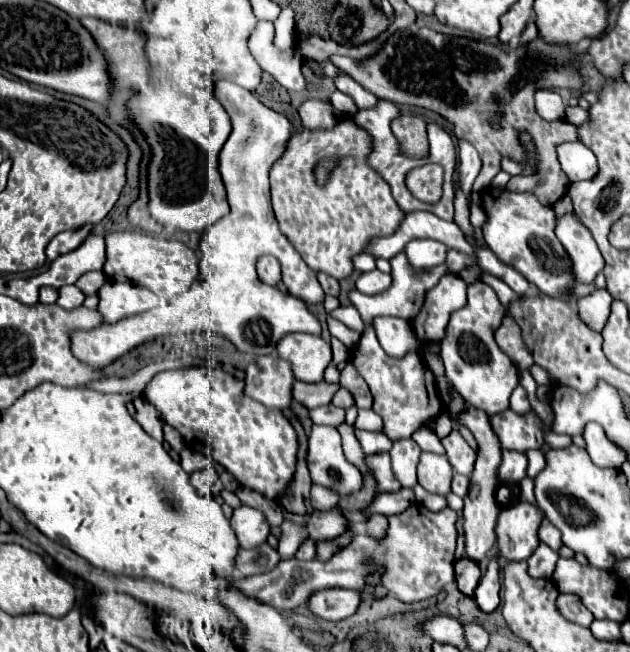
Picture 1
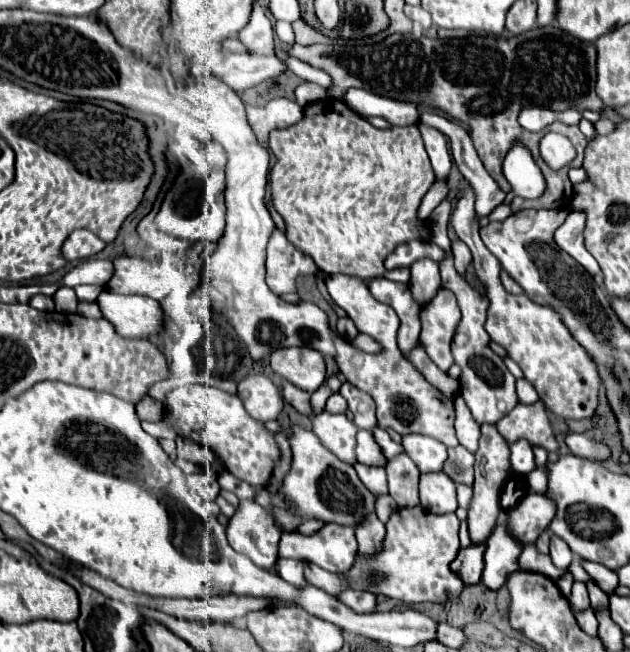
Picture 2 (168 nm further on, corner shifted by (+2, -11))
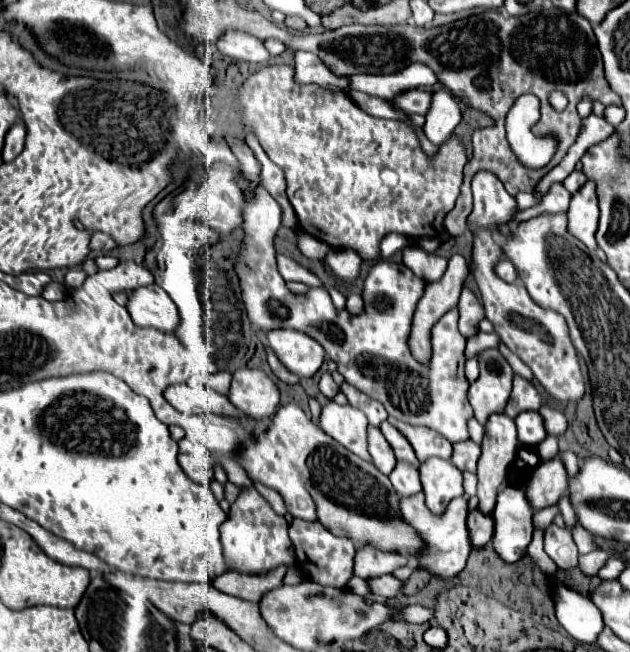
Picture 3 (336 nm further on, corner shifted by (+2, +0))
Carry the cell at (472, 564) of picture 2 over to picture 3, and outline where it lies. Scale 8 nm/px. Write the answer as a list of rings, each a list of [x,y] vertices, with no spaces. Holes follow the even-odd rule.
[[[472,510],[468,514],[468,530],[472,548],[484,548],[484,544],[492,538],[492,516],[484,516],[480,510]]]

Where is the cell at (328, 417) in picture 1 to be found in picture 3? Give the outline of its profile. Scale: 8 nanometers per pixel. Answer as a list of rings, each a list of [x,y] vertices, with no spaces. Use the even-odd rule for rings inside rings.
[[[330,400],[322,408],[318,424],[326,434],[330,434],[344,448],[348,448],[350,452],[354,452],[356,456],[360,456],[366,462],[372,460],[366,450],[368,422],[366,422],[366,416],[358,408],[354,408],[350,404],[340,406],[334,400]]]

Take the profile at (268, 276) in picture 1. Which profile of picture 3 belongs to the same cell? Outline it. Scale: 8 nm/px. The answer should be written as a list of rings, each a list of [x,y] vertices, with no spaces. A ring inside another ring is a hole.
[[[278,254],[276,260],[278,260],[278,272],[280,272],[280,276],[282,276],[286,282],[292,282],[292,280],[294,280],[294,282],[308,284],[310,288],[320,286],[320,280],[318,280],[310,270],[302,268],[298,262],[294,262],[292,258],[288,258],[288,256],[284,256],[284,254]]]

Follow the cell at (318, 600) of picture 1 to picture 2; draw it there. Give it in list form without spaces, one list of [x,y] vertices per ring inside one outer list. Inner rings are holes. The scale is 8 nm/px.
[[[348,589],[348,591],[340,593],[338,597],[342,599],[342,603],[346,603],[348,607],[352,607],[358,613],[372,613],[376,609],[376,595],[370,591]]]

